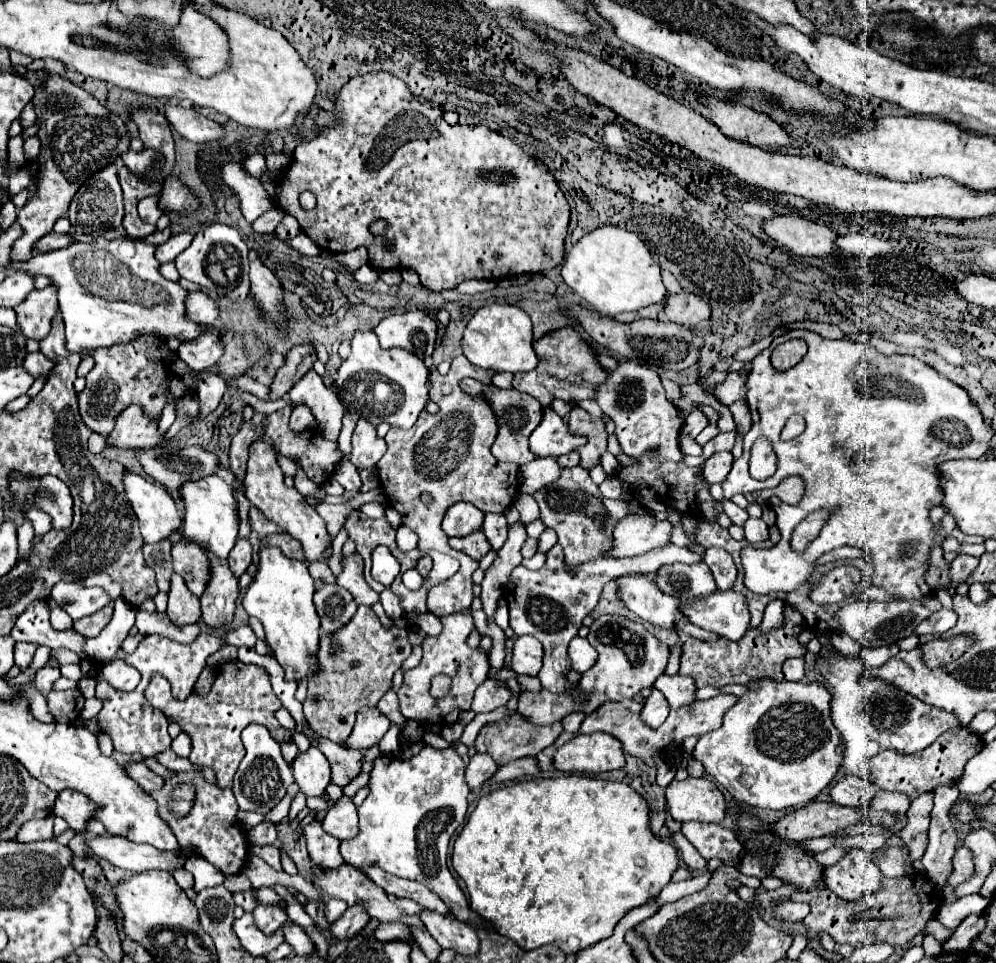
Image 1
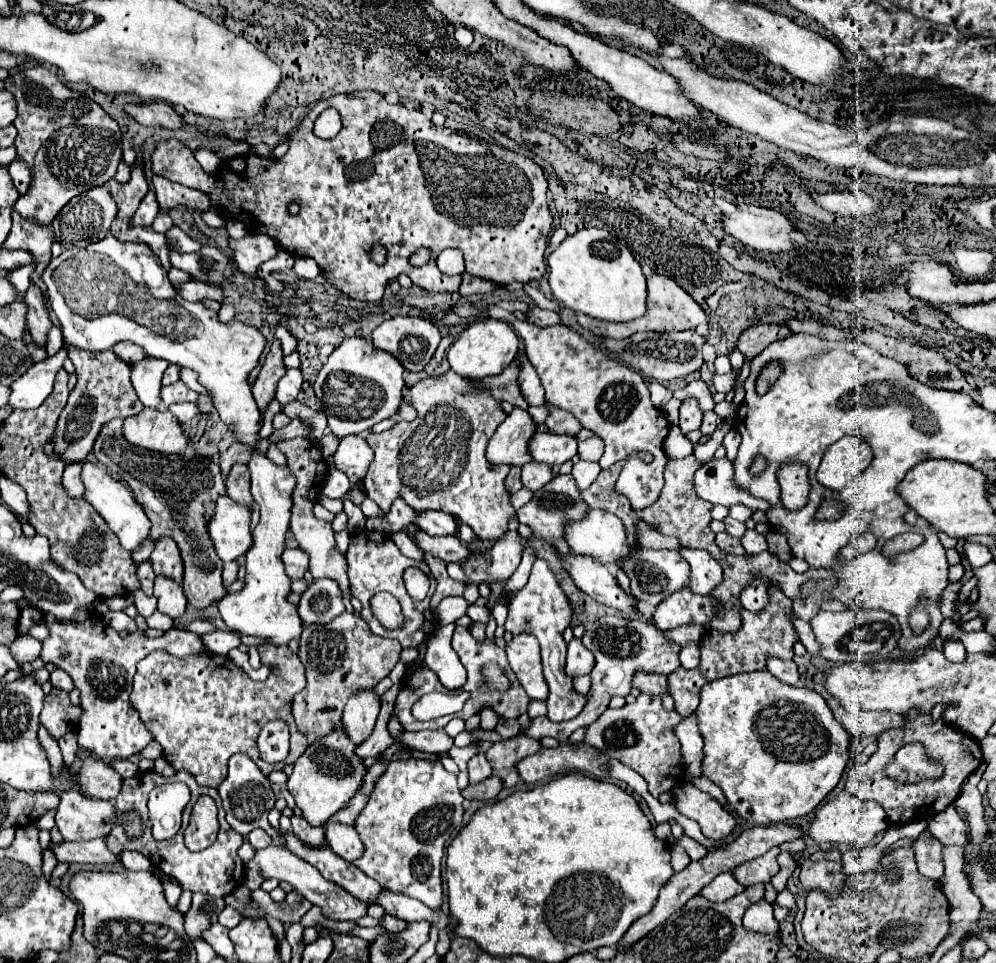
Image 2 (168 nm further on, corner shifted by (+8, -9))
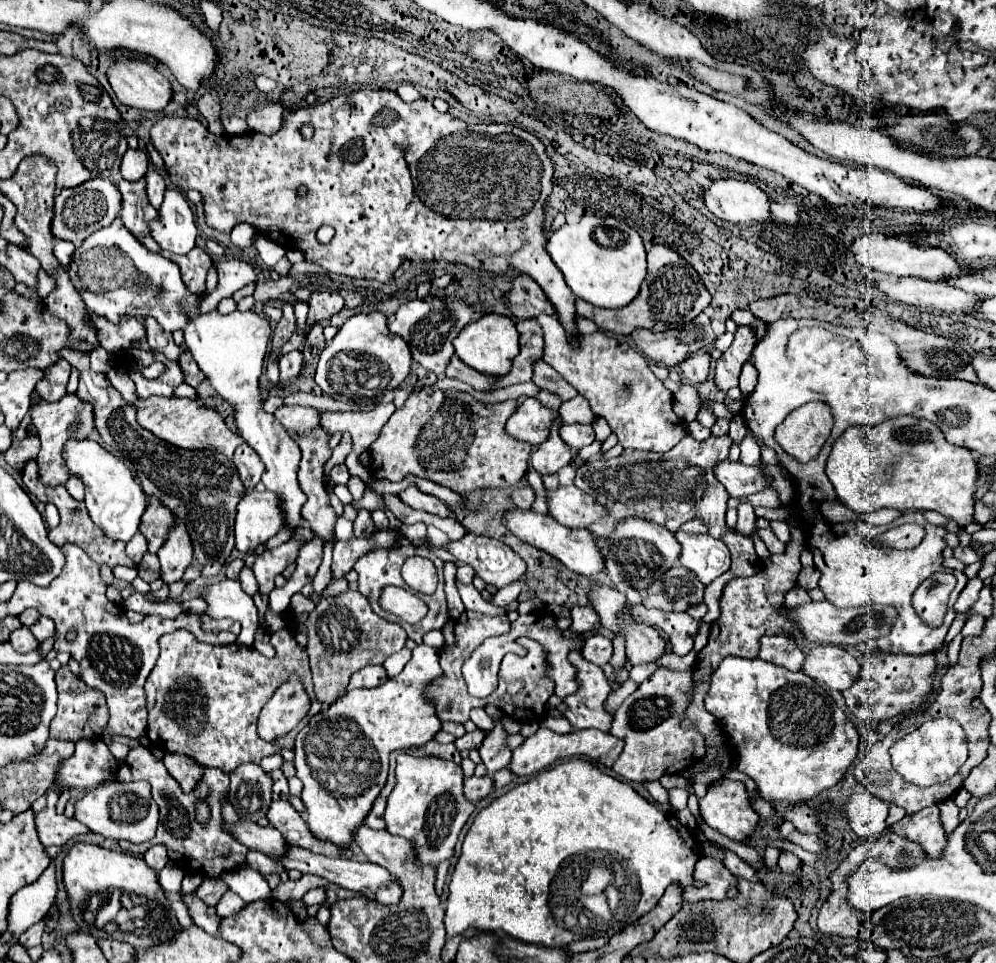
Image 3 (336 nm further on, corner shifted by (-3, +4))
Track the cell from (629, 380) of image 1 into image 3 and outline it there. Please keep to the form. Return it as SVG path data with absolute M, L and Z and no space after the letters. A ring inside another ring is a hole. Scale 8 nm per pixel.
M539 315L537 321L545 333L541 359L589 401L591 411L597 417L611 421L609 427L617 435L623 449L669 451L681 441L681 435L685 435L687 429L683 419L671 411L671 391L667 391L651 373L641 353L637 353L629 343L621 343L605 333L581 335L581 349L571 349L569 341L565 339L567 333L555 315Z

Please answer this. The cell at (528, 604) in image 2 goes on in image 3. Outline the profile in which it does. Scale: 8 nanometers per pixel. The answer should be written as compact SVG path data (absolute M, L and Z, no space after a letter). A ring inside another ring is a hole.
M571 651L571 661L575 663L579 673L579 691L563 699L563 703L569 705L565 717L575 729L593 727L603 733L609 733L613 717L605 709L605 701L611 693L611 685L603 669L585 661L579 651Z

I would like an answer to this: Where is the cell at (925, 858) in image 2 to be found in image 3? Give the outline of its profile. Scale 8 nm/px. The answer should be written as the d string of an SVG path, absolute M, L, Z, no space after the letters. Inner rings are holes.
M931 805L913 815L905 815L901 821L893 823L889 829L913 843L919 843L925 849L925 853L935 857L943 853L943 847L947 841L947 833L943 831L939 821L937 805Z

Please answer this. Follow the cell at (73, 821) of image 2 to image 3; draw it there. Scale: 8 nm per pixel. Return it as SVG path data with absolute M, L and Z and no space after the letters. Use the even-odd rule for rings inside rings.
M147 781L133 783L107 783L85 791L85 795L75 803L75 819L79 819L89 831L103 835L105 839L127 839L133 843L143 843L155 837L159 823L159 809L151 799L151 785Z

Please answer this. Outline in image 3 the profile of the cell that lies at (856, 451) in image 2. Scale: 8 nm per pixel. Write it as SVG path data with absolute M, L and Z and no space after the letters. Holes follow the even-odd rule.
M899 415L899 417L893 417L893 419L885 419L873 427L869 425L853 425L849 429L845 429L841 433L841 437L833 443L833 449L831 449L831 455L827 459L827 477L829 481L833 483L835 487L835 493L837 493L837 499L847 505L849 509L857 511L857 513L871 513L871 511L879 511L879 509L897 509L897 511L925 511L925 509L931 509L931 511L937 511L941 515L945 515L947 519L955 519L957 523L971 523L973 521L973 493L975 493L975 481L977 481L977 461L973 457L973 453L969 449L961 449L957 445L951 445L947 443L947 439L943 437L943 431L933 425L931 421L923 421L923 419L917 419L913 415Z

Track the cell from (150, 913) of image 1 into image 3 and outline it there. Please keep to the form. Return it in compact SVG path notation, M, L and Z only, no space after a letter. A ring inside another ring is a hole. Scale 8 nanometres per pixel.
M75 843L63 857L63 885L67 891L67 901L71 905L71 915L73 919L81 925L87 927L83 921L83 907L87 905L87 899L93 893L101 893L107 889L119 889L131 895L147 897L157 903L161 903L165 909L169 909L169 901L163 895L161 885L157 883L157 871L151 869L141 857L135 857L131 853L119 853L111 849L103 849L99 845L91 843Z

